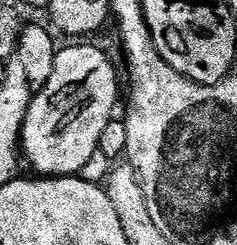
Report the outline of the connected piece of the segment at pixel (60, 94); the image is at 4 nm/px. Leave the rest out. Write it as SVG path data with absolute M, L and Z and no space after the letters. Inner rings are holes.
M72 42L69 48L61 47L56 53L54 74L50 82L33 95L24 124L20 128L19 147L23 159L33 168L33 173L44 178L54 176L75 176L94 158L99 151L99 139L106 124L117 115L116 99L120 96L120 84L116 81L116 70L108 61L108 56L100 48L88 44L92 42Z

